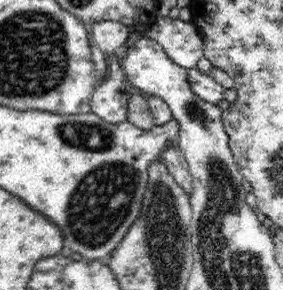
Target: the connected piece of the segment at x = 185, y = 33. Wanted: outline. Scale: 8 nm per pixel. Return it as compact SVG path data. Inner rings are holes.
M158 16L144 31L161 45L169 58L187 70L195 68L204 55L204 41L191 21Z

